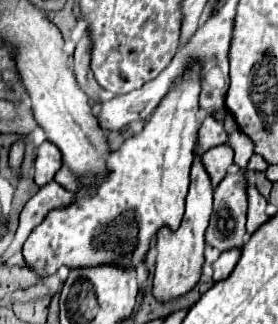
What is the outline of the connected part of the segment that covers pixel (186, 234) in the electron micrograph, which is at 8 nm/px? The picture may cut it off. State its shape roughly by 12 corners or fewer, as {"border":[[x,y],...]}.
{"border":[[201,159],[191,169],[177,231],[157,235],[153,297],[187,295],[205,263],[213,187]]}

